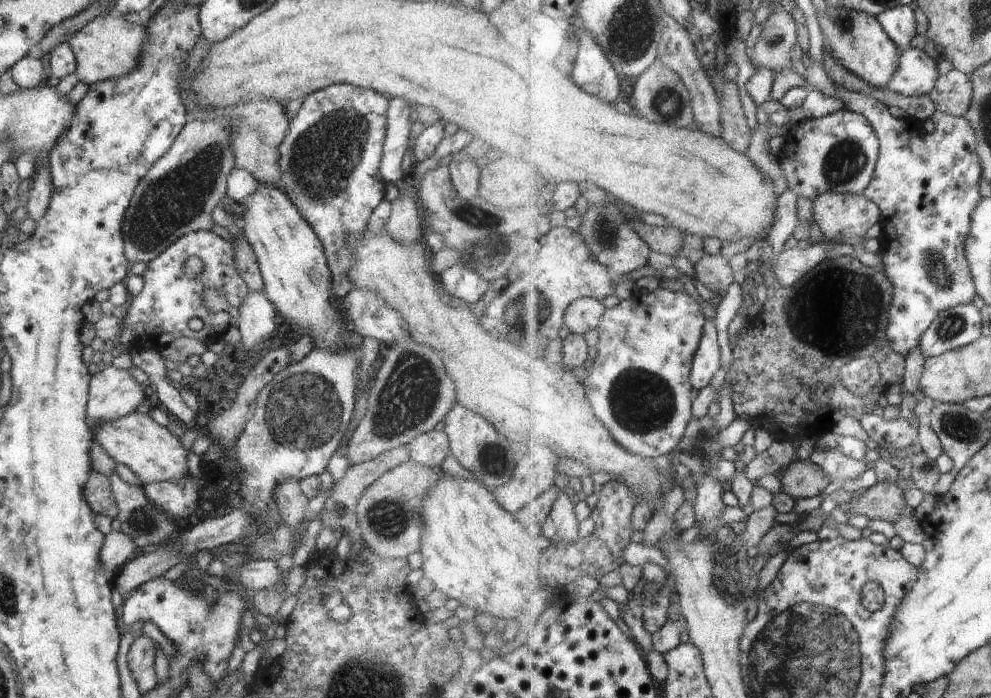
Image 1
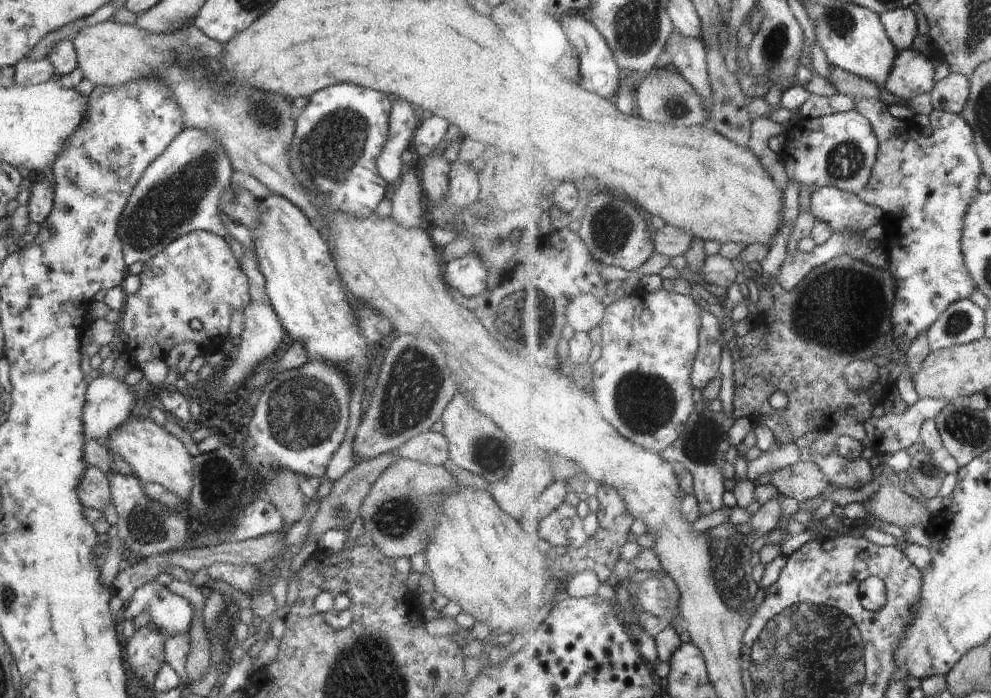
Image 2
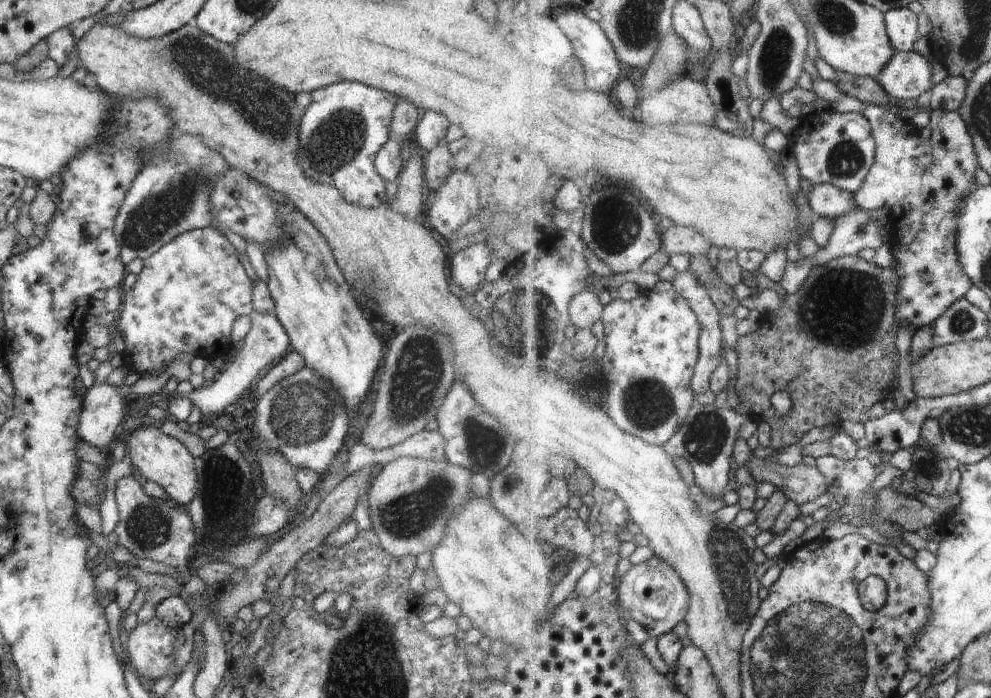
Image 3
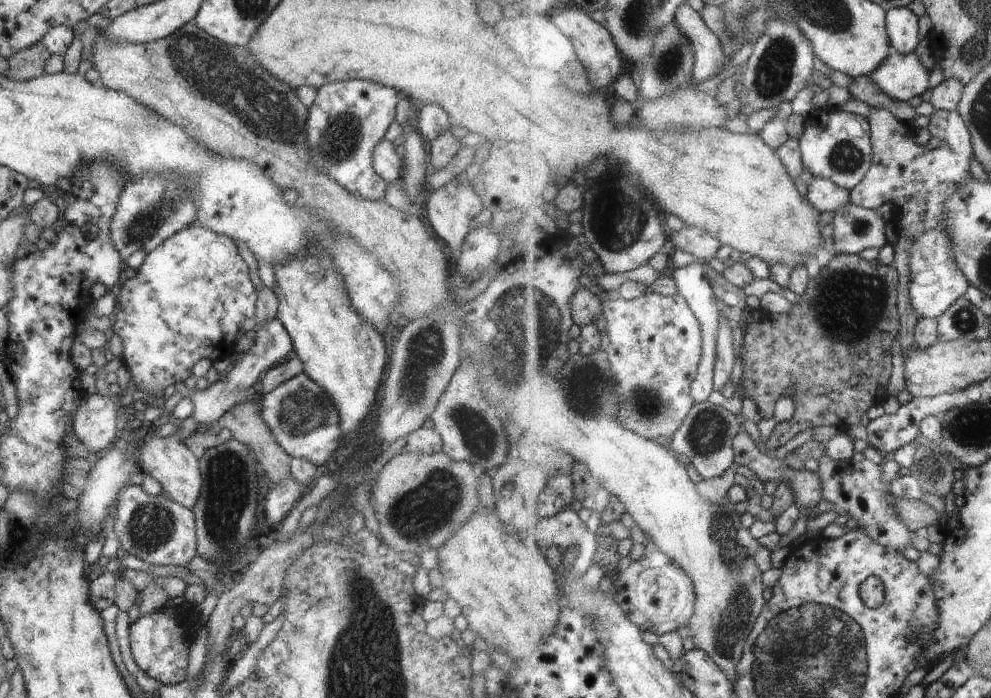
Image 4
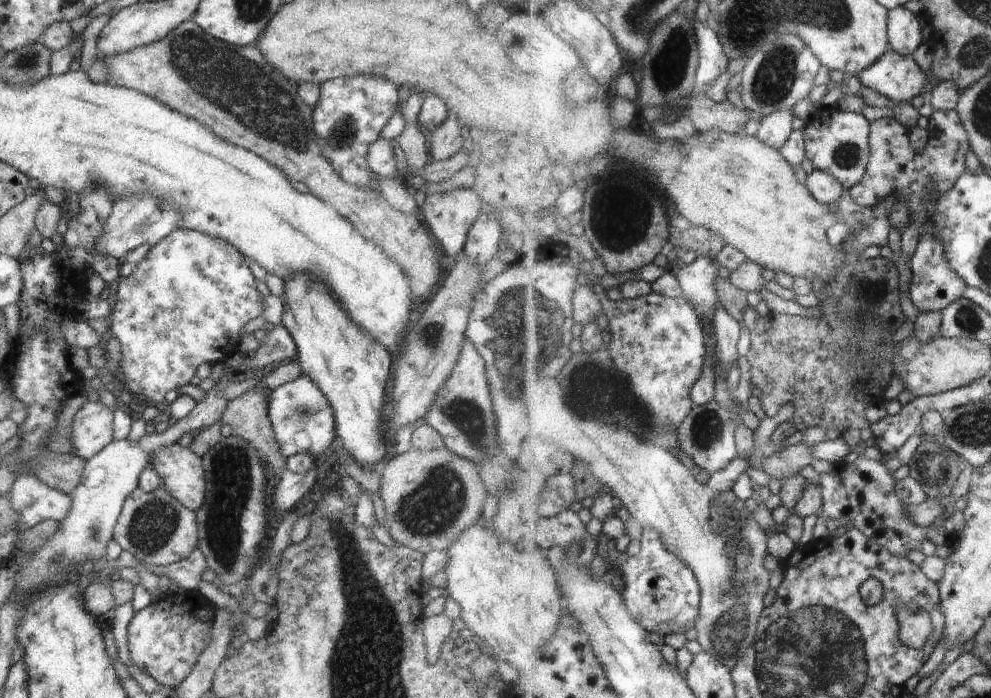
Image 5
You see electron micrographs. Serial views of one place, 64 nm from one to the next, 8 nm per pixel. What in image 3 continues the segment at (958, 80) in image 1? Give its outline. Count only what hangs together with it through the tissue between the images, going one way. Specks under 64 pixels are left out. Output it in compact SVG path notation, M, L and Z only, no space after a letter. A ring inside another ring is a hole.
M949 75L931 91L933 94L931 106L934 110L946 109L960 112L968 96L969 79L964 76Z

